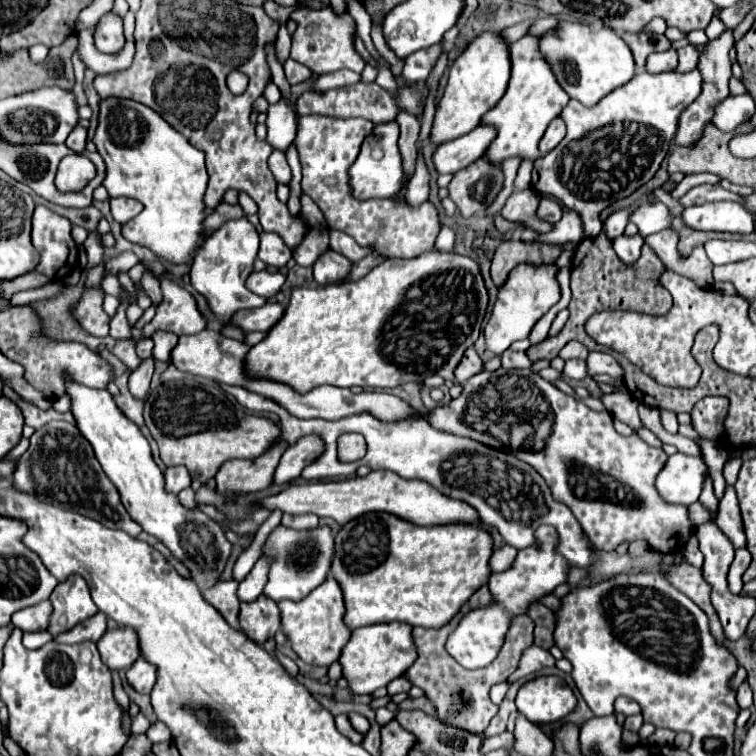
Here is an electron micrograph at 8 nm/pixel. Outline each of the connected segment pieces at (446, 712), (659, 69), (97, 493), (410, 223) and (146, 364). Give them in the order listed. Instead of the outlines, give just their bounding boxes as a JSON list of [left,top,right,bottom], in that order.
[[404,585,534,735],[646,49,678,73],[14,421,142,537],[294,117,440,257],[128,357,154,399]]

